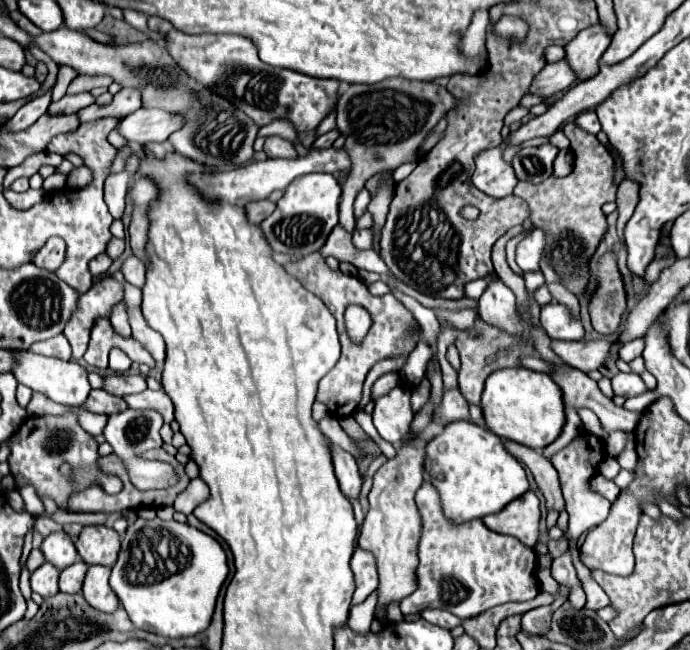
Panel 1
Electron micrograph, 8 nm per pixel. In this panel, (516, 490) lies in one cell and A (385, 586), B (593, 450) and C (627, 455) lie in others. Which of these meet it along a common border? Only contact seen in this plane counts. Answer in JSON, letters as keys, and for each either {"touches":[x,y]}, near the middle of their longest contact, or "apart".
{"A":{"touches":[425,454]},"B":"apart","C":"apart"}

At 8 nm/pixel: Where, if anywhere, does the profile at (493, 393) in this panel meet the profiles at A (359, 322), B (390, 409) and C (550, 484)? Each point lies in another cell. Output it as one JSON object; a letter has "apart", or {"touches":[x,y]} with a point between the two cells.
{"A":"apart","B":"apart","C":{"touches":[522,444]}}

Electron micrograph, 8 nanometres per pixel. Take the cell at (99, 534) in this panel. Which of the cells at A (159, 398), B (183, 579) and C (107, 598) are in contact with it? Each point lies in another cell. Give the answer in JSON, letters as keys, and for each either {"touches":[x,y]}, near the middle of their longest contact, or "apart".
{"A":"apart","B":{"touches":[118,552]},"C":{"touches":[100,564]}}

